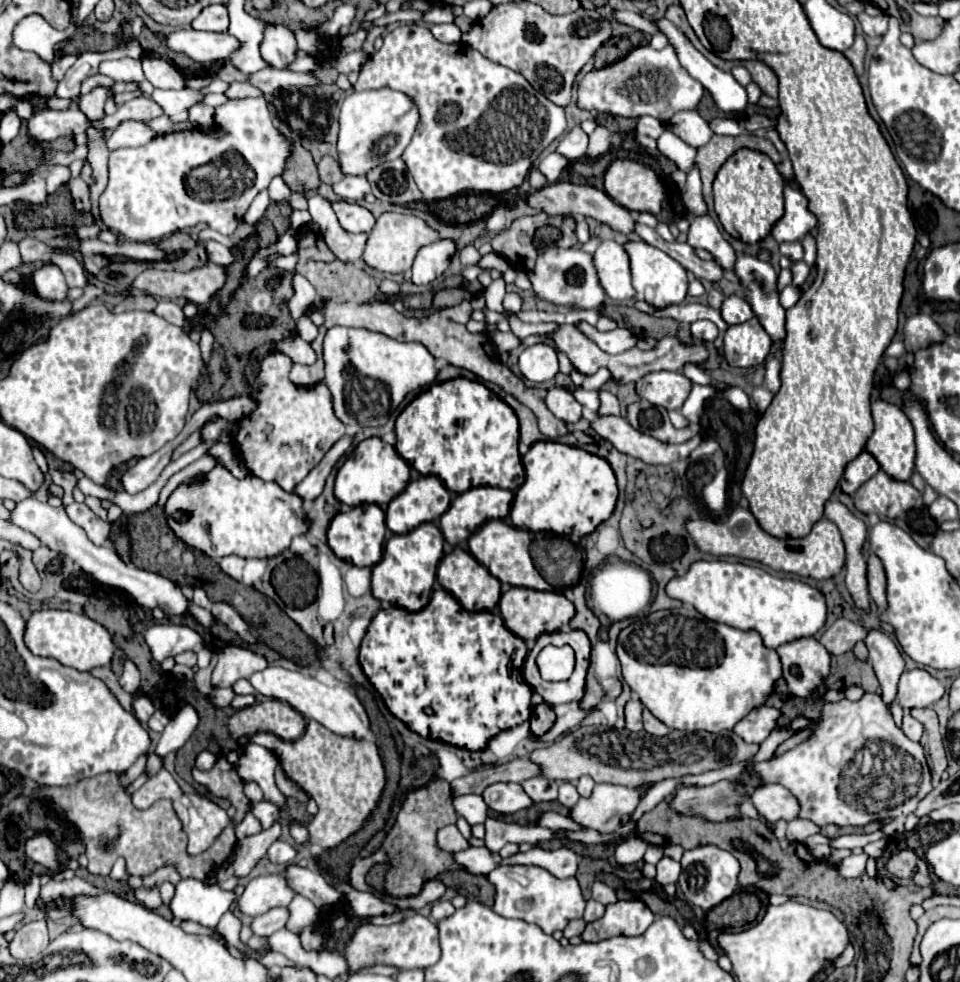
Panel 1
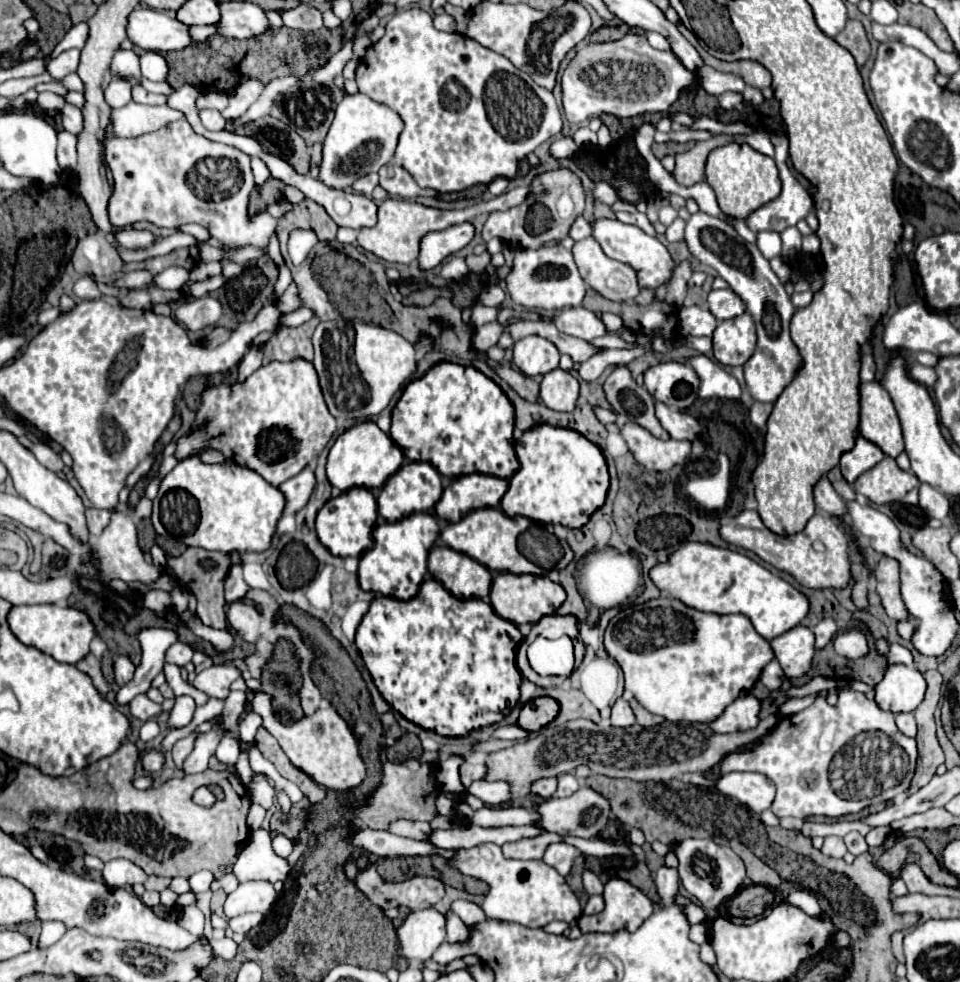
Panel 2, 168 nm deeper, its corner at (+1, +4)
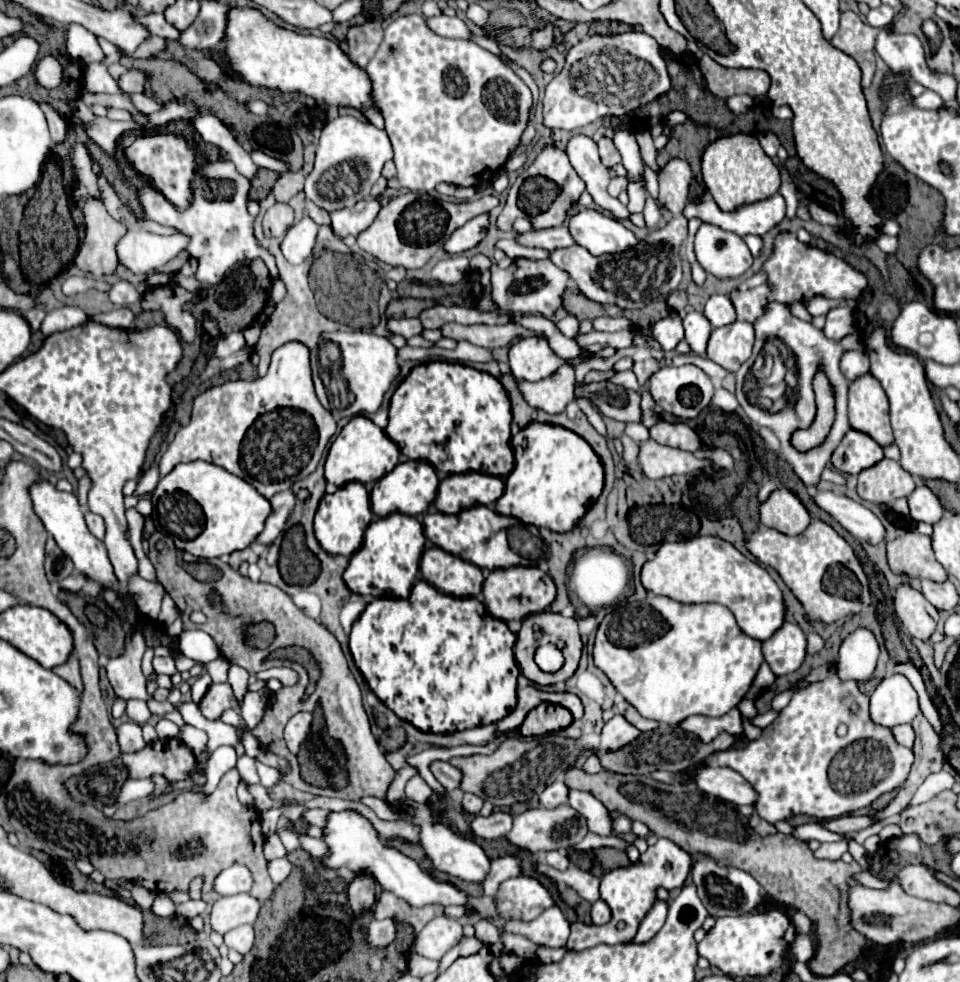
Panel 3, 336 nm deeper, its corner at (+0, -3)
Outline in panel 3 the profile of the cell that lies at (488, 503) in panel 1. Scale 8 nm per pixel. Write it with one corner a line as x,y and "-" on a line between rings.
480,472
450,474
440,482
434,504
442,514
458,514
462,510
480,504
494,506
502,494
504,494
504,482
496,476

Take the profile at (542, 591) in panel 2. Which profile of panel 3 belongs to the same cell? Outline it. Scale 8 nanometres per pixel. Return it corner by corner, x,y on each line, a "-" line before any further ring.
516,566
516,568
506,568
506,570
504,568
492,570
488,578
484,580
482,594
484,594
484,604
488,612
496,616
498,620
510,622
510,620
524,620
530,614
548,610
550,604
556,600
556,586
552,578
538,566
532,566
532,568

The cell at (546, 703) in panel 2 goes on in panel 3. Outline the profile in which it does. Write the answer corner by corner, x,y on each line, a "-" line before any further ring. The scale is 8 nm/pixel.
538,704
528,712
526,720
518,728
522,736
542,736
546,732
562,730
572,724
572,714
556,704

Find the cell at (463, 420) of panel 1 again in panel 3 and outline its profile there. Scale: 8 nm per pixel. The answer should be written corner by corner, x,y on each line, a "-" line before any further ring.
428,362
416,366
408,378
396,388
390,400
390,418
386,434
398,444
408,460
424,460
442,474
464,474
482,472
498,478
506,478
514,468
514,454
510,446
510,400
502,384
480,370
450,364
450,362

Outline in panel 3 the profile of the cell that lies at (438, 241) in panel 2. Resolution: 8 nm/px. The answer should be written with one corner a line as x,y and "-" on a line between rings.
488,214
468,220
462,228
458,228
448,238
448,242
444,244
444,252
448,252
448,254
462,254
462,252
478,246
478,242
486,236
486,228
488,228

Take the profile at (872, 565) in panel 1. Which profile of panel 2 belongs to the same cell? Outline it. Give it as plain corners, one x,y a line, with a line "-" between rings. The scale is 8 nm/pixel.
883,557
875,567
875,587
891,619
903,621
911,617
899,593
899,563
893,557

